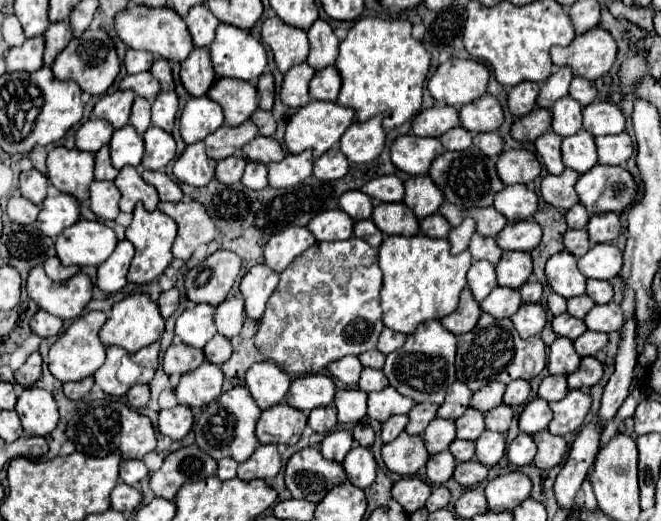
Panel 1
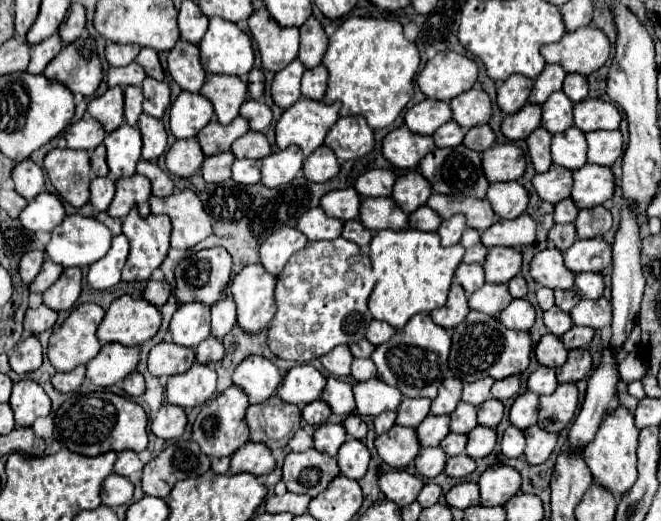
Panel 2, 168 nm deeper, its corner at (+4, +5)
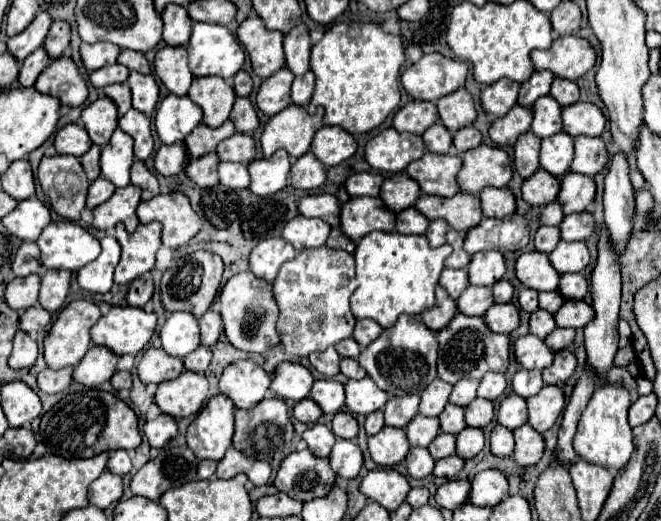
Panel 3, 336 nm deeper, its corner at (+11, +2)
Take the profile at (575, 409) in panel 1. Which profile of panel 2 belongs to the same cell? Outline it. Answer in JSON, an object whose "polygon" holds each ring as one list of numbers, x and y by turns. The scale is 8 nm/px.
{"polygon":[[563,383,557,387,555,393,541,397,541,411,539,411,539,427,549,433,563,431,571,419,575,417,579,405,577,385]]}

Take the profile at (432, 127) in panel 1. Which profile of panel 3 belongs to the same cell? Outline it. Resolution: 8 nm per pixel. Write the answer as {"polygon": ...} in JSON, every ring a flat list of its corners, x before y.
{"polygon":[[408,102,406,106,402,106,396,114,394,114,394,122,392,126,400,132,412,132,412,134,422,134,426,128,430,128,432,124,436,124,438,112,436,112,436,104,432,102]]}

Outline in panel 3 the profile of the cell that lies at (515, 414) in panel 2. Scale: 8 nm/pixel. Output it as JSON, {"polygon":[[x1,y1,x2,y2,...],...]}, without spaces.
{"polygon":[[508,394,498,408,498,422,510,430,516,430,520,424,526,424,526,400,518,394]]}

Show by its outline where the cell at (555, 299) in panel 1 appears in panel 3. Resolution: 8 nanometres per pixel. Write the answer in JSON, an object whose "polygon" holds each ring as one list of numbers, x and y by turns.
{"polygon":[[524,288,518,294,518,302,520,302,522,310,534,312,534,310,538,310,538,292,532,290,532,288]]}

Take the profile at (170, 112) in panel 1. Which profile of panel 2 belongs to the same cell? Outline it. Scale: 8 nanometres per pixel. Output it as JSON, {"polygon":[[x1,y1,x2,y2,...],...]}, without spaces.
{"polygon":[[147,77,143,81,143,93,145,93,145,101,143,101,143,113,161,119,163,113,169,107,169,85,163,81,155,81,151,77]]}

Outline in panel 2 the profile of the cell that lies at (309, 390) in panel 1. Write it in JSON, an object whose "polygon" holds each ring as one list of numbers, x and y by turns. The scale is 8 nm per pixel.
{"polygon":[[297,365,287,371,283,383,277,389,277,395,283,401,295,405,307,405,321,397,325,389,325,377,313,365]]}

